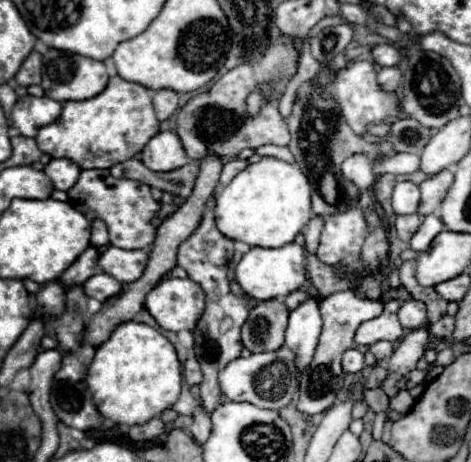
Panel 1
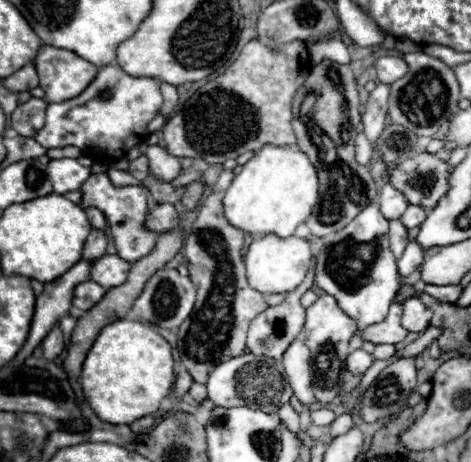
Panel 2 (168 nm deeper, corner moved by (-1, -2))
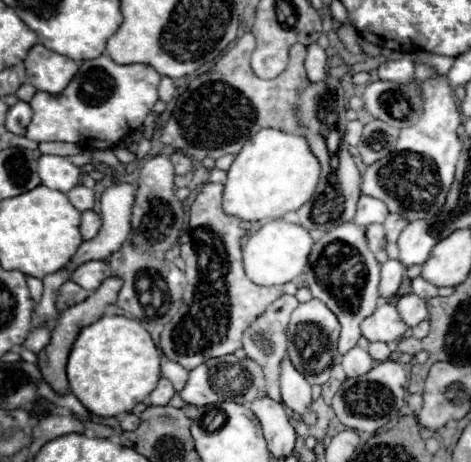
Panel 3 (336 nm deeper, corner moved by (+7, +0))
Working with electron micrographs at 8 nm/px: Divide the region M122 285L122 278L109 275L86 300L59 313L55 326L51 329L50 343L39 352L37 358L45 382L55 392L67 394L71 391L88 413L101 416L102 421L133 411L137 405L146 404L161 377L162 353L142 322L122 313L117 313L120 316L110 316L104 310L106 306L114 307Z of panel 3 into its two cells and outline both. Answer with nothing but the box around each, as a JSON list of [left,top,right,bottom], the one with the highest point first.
[[37,275,122,394],[67,313,162,421]]

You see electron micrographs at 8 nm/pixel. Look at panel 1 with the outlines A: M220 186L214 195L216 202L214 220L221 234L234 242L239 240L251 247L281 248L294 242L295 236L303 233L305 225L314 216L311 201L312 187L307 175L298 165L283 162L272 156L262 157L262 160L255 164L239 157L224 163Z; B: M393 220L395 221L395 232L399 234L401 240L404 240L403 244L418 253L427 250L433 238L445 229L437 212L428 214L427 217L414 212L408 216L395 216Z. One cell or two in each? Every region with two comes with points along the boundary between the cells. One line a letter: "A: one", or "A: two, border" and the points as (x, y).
A: two, border (249, 162), (228, 183), (221, 187)
B: two, border (426, 217), (415, 231), (406, 244)

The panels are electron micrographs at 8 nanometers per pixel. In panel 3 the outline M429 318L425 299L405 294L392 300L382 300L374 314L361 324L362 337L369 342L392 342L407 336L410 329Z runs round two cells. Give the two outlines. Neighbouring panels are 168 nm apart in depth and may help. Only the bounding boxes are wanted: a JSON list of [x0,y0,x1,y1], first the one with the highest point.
[[394,293,429,329],[361,300,410,342]]

